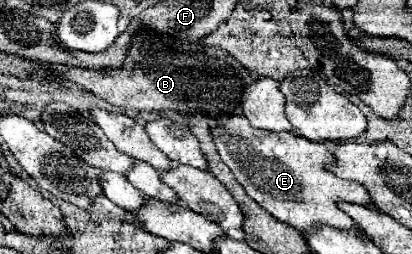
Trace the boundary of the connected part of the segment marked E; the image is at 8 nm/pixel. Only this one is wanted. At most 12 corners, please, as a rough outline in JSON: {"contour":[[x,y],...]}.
{"contour":[[220,116],[210,132],[246,194],[300,232],[360,232],[336,200],[360,182],[324,144]]}

